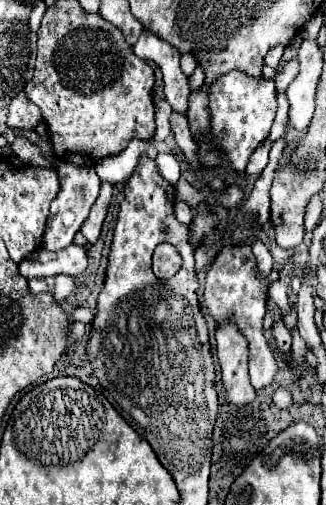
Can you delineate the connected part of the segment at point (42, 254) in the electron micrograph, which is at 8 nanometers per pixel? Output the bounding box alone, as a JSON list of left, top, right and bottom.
[19,244,87,280]

